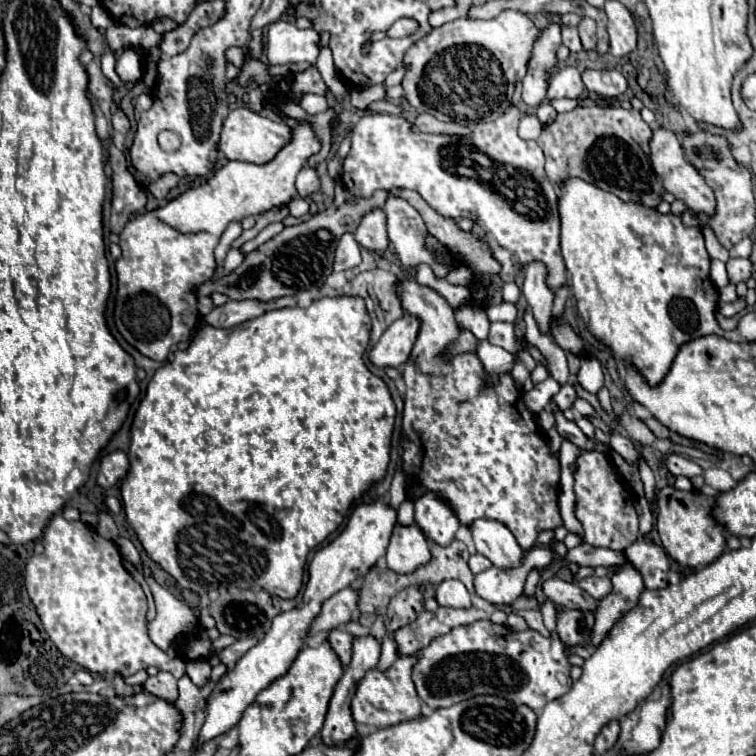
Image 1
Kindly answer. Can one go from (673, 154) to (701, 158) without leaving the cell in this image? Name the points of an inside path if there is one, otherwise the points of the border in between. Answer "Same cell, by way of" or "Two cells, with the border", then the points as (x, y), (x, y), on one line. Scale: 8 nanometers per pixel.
Two cells, with the border (681, 139), (682, 148), (688, 162), (691, 162), (699, 170), (699, 173), (705, 178), (707, 185), (710, 185), (714, 191), (716, 211)

